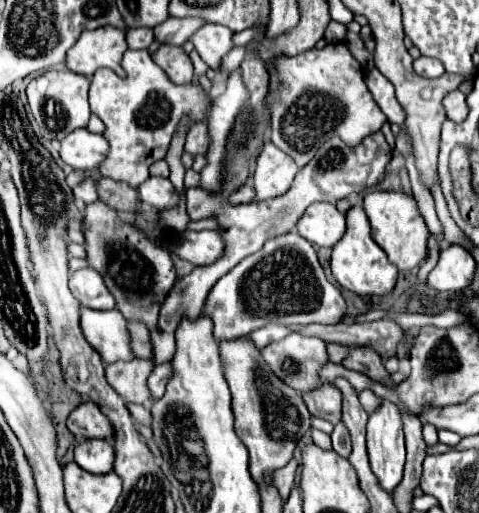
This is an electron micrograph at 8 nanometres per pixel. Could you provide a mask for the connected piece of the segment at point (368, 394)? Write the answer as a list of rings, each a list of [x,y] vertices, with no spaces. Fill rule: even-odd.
[[[363,389],[363,391],[359,393],[359,401],[361,401],[361,405],[363,405],[363,409],[365,409],[367,413],[373,413],[373,411],[377,409],[379,397],[377,397],[371,389]]]

